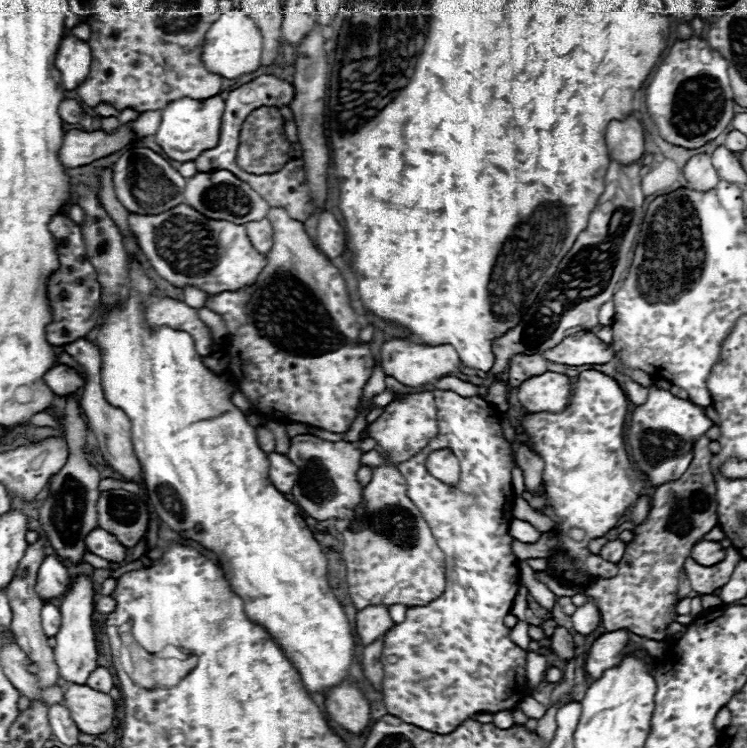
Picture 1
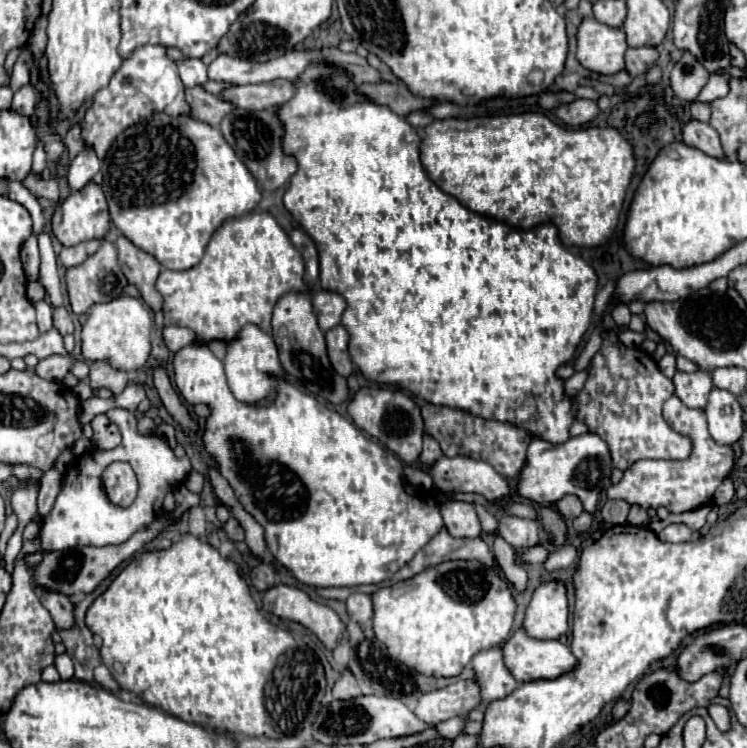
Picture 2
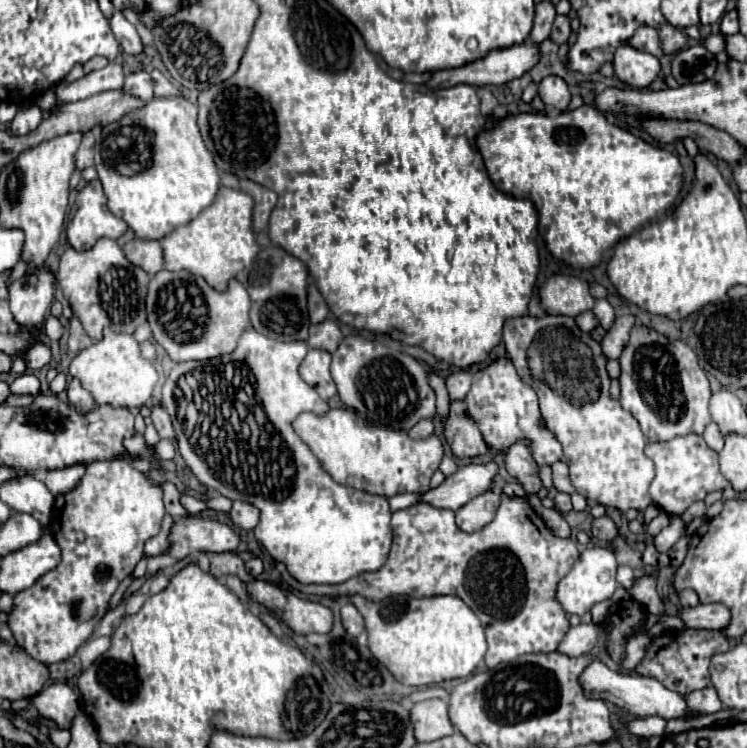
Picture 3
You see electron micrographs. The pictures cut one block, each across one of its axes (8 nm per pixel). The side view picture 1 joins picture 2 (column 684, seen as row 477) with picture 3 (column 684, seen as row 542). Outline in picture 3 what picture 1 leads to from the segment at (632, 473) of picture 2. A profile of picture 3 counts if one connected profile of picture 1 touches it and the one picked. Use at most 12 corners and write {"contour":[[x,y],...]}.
{"contour":[[702,436],[648,442],[650,498],[680,516],[724,490]]}

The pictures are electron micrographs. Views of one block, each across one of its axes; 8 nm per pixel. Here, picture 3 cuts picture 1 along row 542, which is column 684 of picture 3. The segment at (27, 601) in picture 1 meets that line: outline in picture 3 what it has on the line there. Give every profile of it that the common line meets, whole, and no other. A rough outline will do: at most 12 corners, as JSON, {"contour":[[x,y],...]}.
{"contour":[[672,24],[660,28],[660,40],[666,54],[682,50],[688,36]]}

